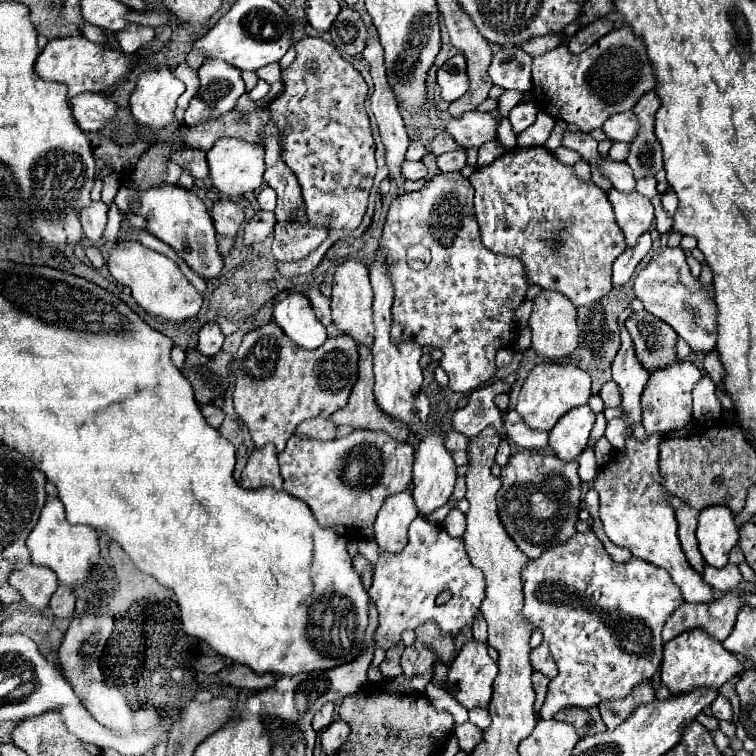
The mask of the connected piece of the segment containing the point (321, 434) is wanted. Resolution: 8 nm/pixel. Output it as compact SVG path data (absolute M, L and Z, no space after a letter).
M312 418L298 424L294 434L308 436L314 440L332 440L336 436L336 424L332 424L328 418Z

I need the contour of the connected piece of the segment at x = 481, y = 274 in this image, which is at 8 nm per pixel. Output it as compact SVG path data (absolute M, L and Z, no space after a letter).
M440 172L420 190L392 200L380 238L380 252L386 256L394 288L390 338L392 342L410 340L420 346L442 350L440 366L450 378L448 388L454 392L472 392L492 380L496 374L496 352L516 346L518 326L514 322L514 312L524 302L526 290L532 284L520 260L494 254L482 244L472 198L474 188L462 172Z

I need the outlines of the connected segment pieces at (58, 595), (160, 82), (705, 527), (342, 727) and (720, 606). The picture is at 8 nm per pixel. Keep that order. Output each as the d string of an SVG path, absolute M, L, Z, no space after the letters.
M58 586L58 590L54 592L52 600L50 600L50 612L56 618L72 618L74 616L74 604L76 604L76 596L72 594L72 590L68 590L66 586Z
M166 66L146 70L130 96L132 118L150 130L160 130L174 120L176 100L186 86Z
M708 506L700 512L696 528L704 562L716 568L728 564L728 554L738 542L738 528L728 506Z
M334 720L330 726L326 726L320 734L320 744L326 754L336 754L336 750L346 742L350 734L350 726L344 720Z
M728 592L722 598L706 602L706 604L684 602L682 608L676 610L666 622L664 632L662 632L664 642L668 642L674 636L678 636L686 630L692 630L692 628L702 628L720 642L726 640L734 628L736 614L742 608L740 596L742 596L742 592L736 592L736 594Z

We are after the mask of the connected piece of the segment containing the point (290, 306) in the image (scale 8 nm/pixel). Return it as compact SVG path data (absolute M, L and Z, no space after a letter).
M300 292L288 294L284 300L274 304L274 322L304 350L314 350L328 338L326 328L314 316L310 300Z

